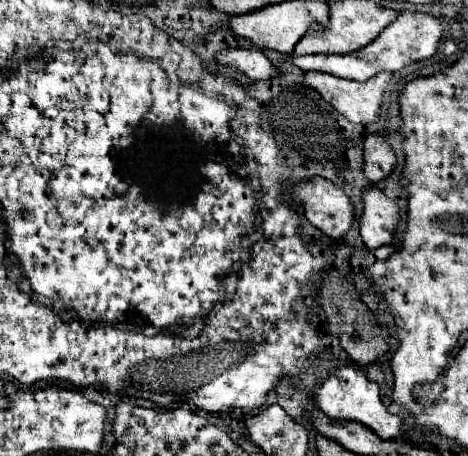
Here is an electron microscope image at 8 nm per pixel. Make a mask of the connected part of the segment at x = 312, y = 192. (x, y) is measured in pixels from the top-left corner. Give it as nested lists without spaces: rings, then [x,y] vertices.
[[[314,177],[300,183],[296,187],[296,195],[304,203],[306,219],[330,239],[340,241],[350,231],[354,205],[338,185],[322,177]]]

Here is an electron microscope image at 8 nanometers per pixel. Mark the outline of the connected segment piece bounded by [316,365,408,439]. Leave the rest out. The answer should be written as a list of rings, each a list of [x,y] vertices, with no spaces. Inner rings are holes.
[[[352,365],[334,369],[328,375],[328,379],[320,387],[316,387],[316,401],[318,401],[318,407],[332,419],[360,421],[362,425],[366,425],[368,429],[378,433],[378,437],[384,437],[384,439],[406,439],[408,437],[402,431],[402,419],[398,415],[392,415],[382,405],[378,385],[368,381],[366,375],[362,371],[358,371],[358,369],[354,369]]]

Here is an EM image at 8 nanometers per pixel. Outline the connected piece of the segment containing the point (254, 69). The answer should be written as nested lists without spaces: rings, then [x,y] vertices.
[[[228,49],[228,51],[220,53],[216,59],[224,65],[230,65],[230,67],[246,73],[252,79],[270,79],[270,77],[278,77],[278,73],[282,73],[258,49]]]

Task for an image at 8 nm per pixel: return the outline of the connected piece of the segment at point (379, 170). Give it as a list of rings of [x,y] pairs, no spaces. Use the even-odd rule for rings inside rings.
[[[376,133],[368,135],[364,141],[364,173],[372,183],[386,179],[396,167],[396,153],[392,147]]]

